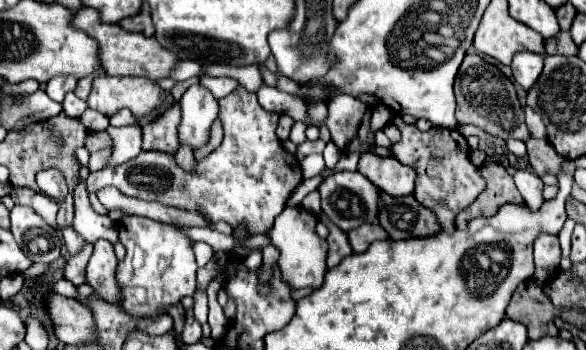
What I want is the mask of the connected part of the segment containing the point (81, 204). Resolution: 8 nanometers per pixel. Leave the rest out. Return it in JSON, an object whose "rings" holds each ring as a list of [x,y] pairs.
{"rings":[[[79,182],[75,188],[75,218],[73,218],[73,230],[89,244],[95,244],[97,240],[109,240],[117,242],[119,228],[109,216],[99,216],[93,212],[89,198],[87,198],[85,184]]]}

